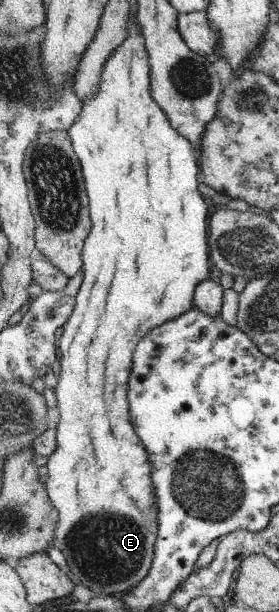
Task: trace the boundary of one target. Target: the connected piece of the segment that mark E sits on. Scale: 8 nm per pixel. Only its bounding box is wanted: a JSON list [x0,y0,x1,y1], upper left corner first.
[47,16,210,596]

